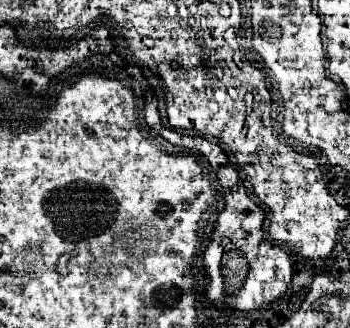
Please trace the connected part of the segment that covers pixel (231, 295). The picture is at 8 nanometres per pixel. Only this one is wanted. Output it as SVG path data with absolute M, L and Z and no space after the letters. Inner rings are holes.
M164 127L164 129L166 138L172 138L172 142L188 142L192 150L198 150L202 154L204 162L212 162L212 170L216 170L216 178L220 178L220 188L224 186L224 192L216 194L226 196L226 210L220 212L216 230L212 234L212 242L204 254L204 270L208 274L208 298L214 300L218 308L232 304L236 306L236 310L242 312L254 312L260 310L262 306L276 302L290 284L292 256L284 248L264 238L262 234L262 224L266 218L264 210L258 208L258 204L252 202L248 194L244 194L244 182L230 164L226 152L222 150L222 144L208 140L204 136L178 134L172 128Z

